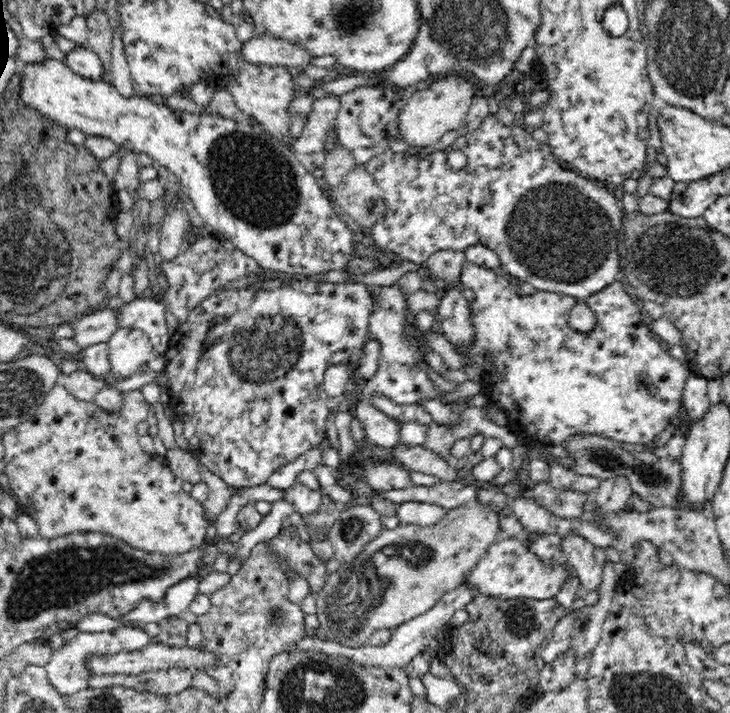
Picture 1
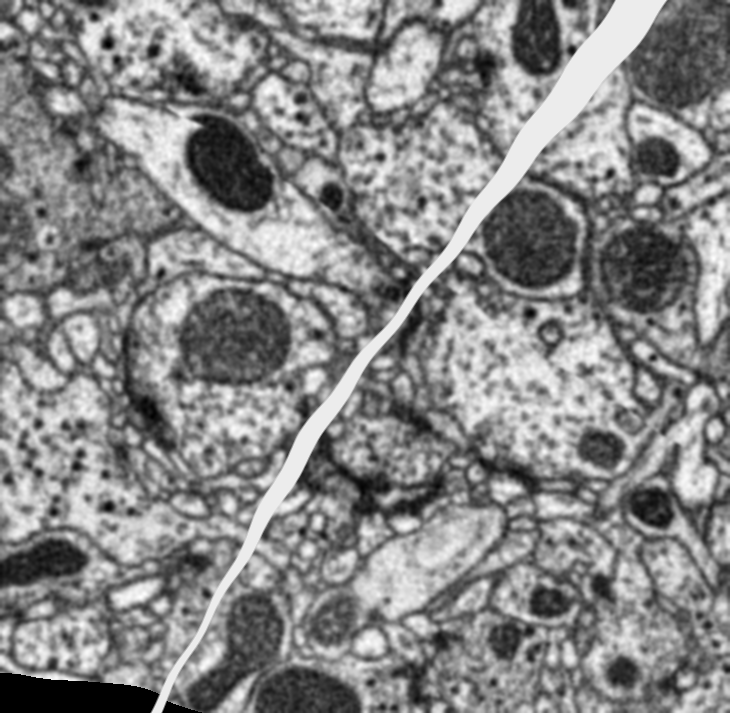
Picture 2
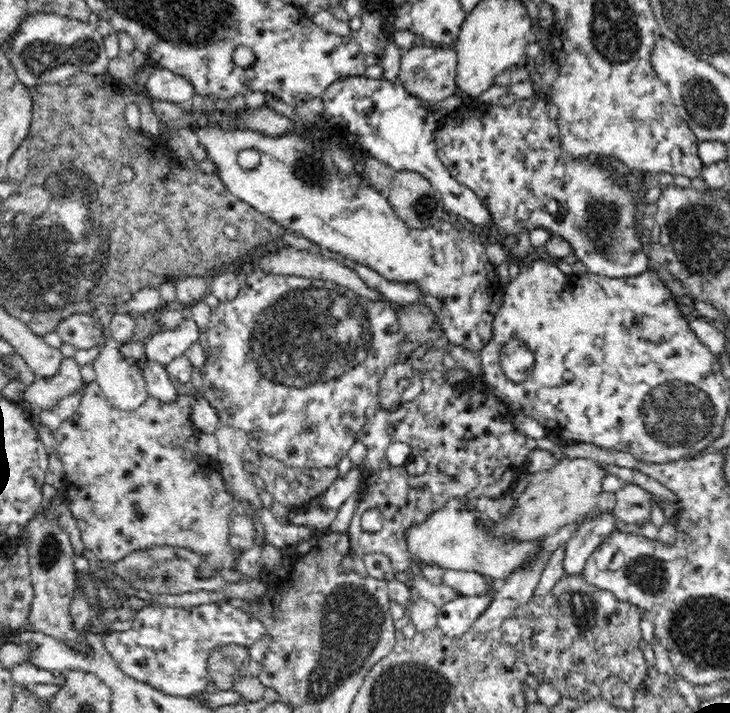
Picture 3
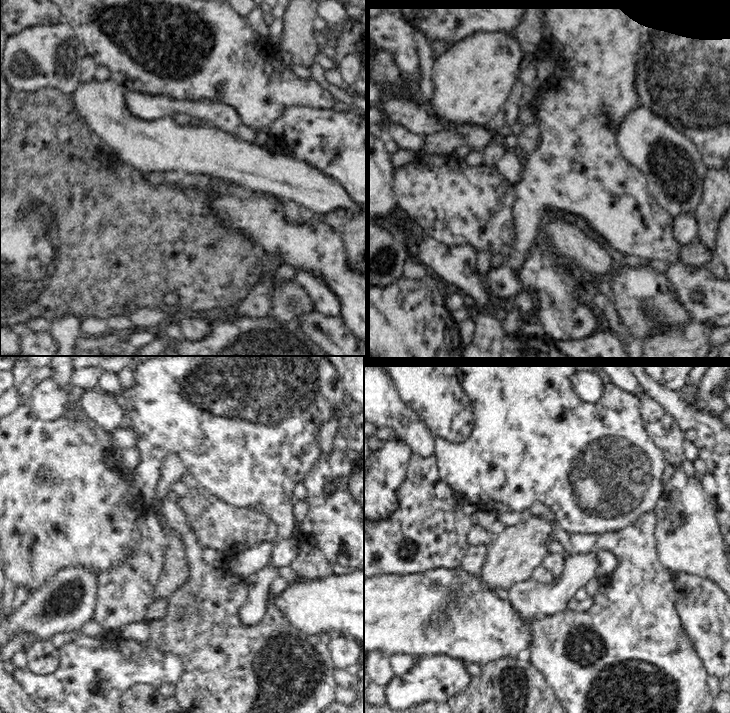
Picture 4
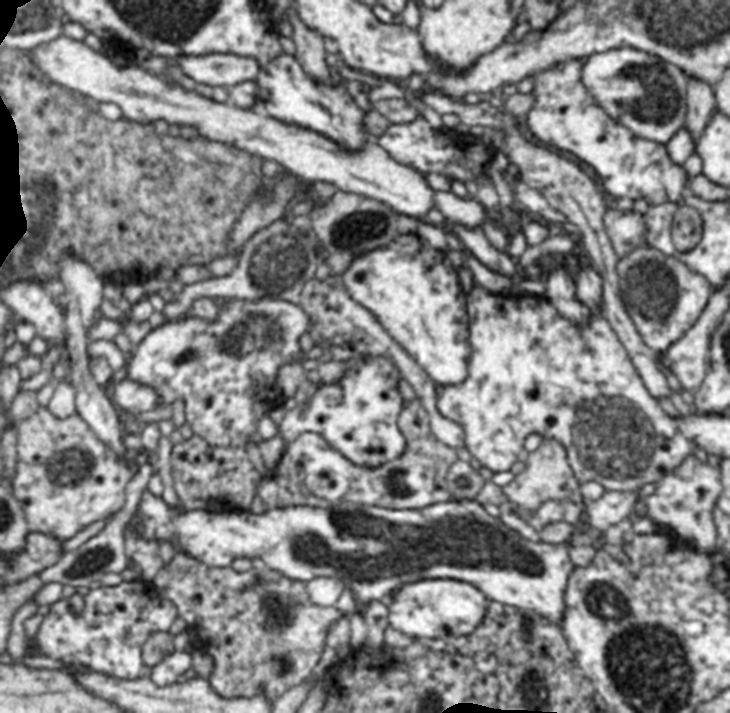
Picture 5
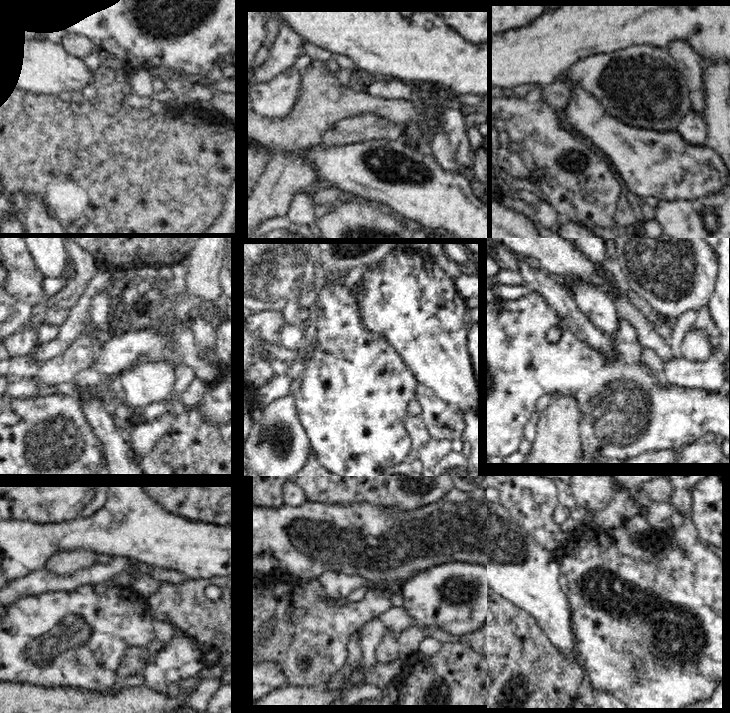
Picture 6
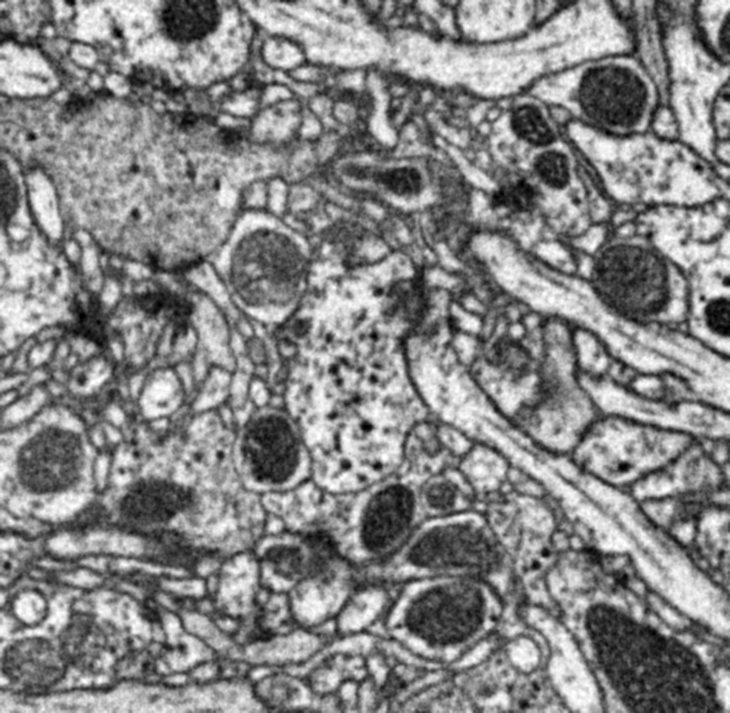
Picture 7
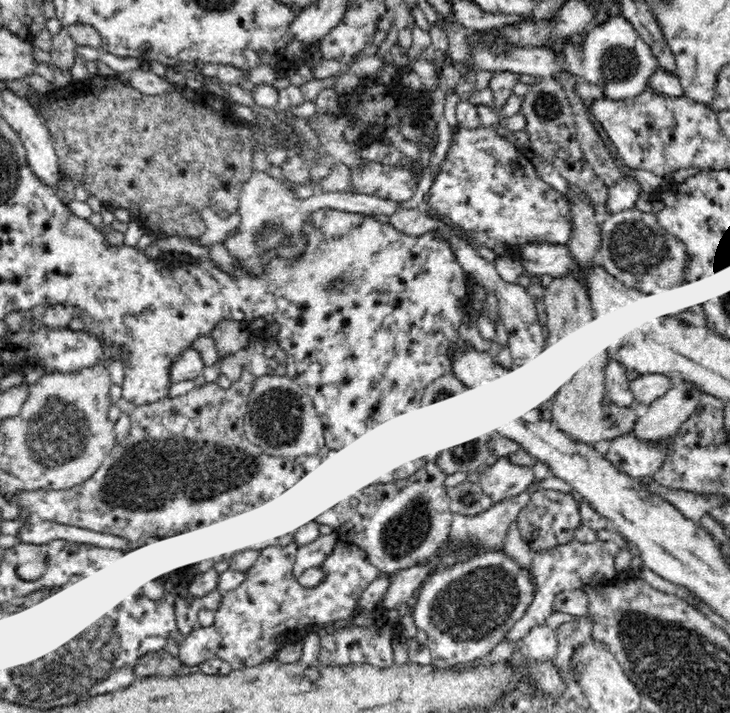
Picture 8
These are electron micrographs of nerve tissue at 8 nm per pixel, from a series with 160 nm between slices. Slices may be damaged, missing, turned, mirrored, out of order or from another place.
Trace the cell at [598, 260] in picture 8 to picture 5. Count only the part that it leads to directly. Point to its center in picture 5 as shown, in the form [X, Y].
[663, 297]

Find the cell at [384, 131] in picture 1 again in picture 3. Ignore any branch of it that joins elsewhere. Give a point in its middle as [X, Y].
[431, 74]

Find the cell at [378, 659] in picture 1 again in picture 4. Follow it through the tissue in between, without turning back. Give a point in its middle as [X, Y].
[530, 600]

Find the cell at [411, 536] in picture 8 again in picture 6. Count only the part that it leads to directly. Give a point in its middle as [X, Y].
[424, 477]

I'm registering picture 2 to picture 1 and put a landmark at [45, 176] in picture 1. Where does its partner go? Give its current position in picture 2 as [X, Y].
[6, 160]

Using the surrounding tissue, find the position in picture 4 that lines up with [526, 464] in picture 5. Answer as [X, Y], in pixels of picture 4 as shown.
[526, 513]

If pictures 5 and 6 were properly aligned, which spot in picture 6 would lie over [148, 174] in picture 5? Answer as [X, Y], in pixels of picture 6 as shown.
[138, 175]

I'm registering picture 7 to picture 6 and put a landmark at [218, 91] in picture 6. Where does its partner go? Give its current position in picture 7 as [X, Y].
[213, 110]

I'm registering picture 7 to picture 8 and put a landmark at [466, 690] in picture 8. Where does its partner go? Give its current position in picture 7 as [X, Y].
[450, 694]

